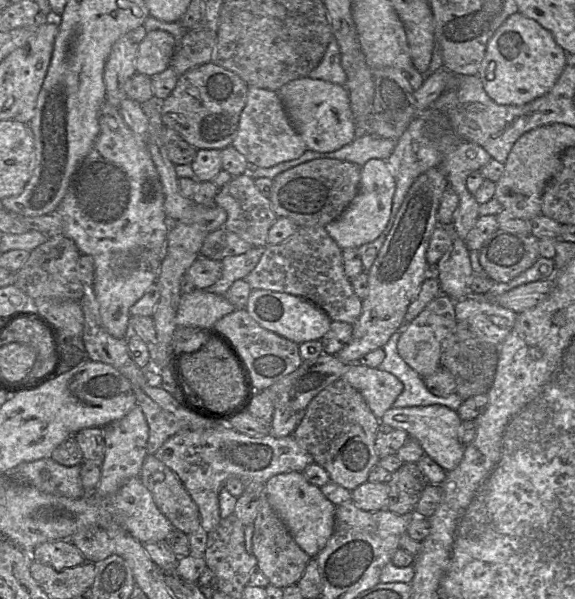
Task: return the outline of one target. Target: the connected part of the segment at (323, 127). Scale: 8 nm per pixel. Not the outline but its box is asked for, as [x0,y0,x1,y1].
[277,77,356,153]

